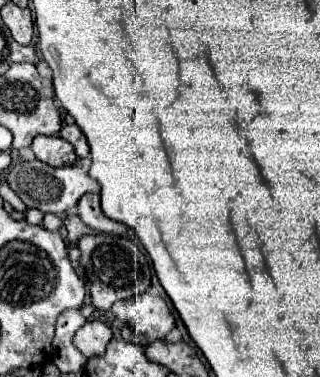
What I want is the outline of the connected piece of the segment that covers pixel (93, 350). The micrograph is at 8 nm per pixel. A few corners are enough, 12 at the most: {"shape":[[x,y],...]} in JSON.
{"shape":[[88,320],[72,338],[86,356],[102,356],[112,338],[100,320]]}

